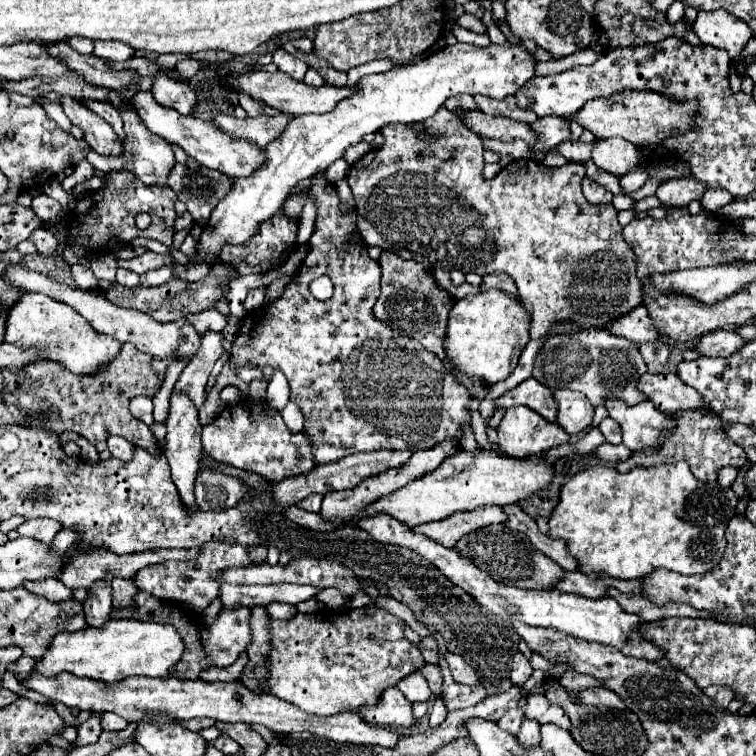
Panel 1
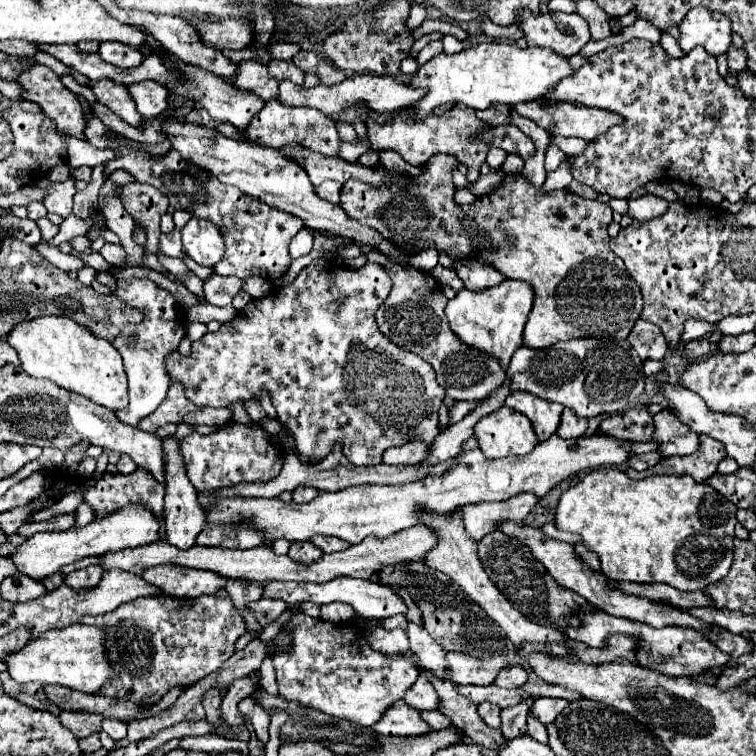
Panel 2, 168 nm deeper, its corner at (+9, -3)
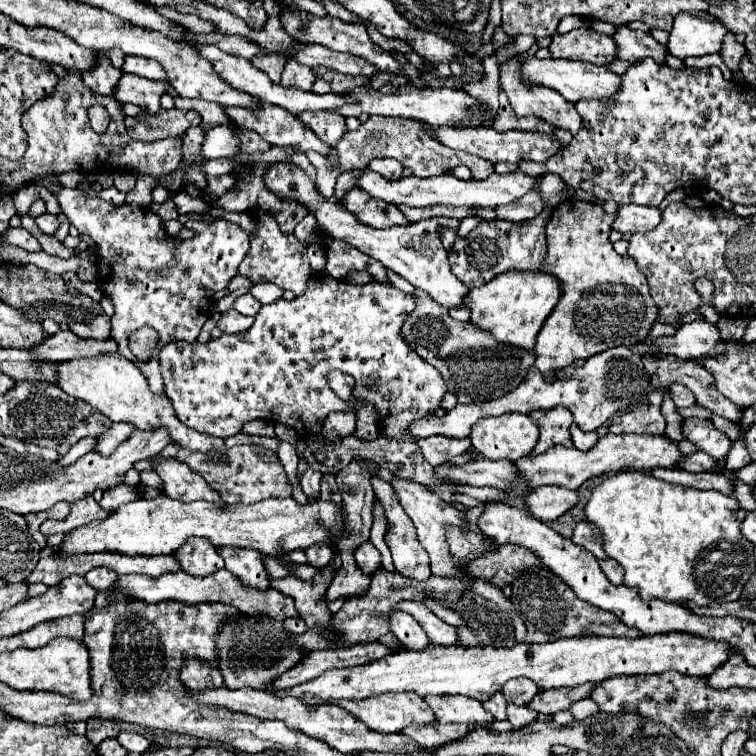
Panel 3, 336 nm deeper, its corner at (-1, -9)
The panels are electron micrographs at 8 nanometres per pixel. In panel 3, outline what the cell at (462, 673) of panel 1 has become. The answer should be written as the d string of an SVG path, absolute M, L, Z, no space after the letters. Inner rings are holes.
M391 609L389 629L407 649L425 649L429 643L423 629L419 629L419 623L401 609Z

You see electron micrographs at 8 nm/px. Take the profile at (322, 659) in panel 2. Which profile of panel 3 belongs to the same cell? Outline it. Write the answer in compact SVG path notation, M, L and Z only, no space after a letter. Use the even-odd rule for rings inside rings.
M385 693L383 697L371 697L371 701L343 701L343 709L355 713L359 721L379 733L401 733L409 725L431 725L437 721L431 707L413 693Z

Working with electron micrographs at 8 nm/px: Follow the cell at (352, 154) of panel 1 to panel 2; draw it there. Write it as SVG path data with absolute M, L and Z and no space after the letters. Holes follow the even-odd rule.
M271 99L241 131L245 133L247 141L255 141L255 143L261 143L263 147L273 147L273 149L281 149L289 143L303 143L311 151L337 157L341 147L339 133L335 125L329 123L329 117L321 115L317 109L311 109L311 107L285 107L277 103L277 99Z

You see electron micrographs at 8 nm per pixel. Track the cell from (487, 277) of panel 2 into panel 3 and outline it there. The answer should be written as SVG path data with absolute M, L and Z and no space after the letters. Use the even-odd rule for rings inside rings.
M551 211L539 215L539 219L531 219L525 223L511 223L503 219L493 219L487 223L479 223L473 231L465 237L457 237L453 249L449 251L449 263L455 277L465 283L469 289L481 287L483 283L491 281L503 271L521 269L521 271L535 271L539 269L541 261L547 255L547 239L545 239L545 225L551 219Z

